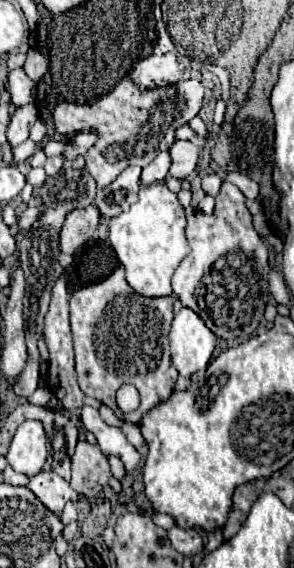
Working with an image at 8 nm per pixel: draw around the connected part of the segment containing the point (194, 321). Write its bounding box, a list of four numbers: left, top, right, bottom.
[170,307,216,377]

